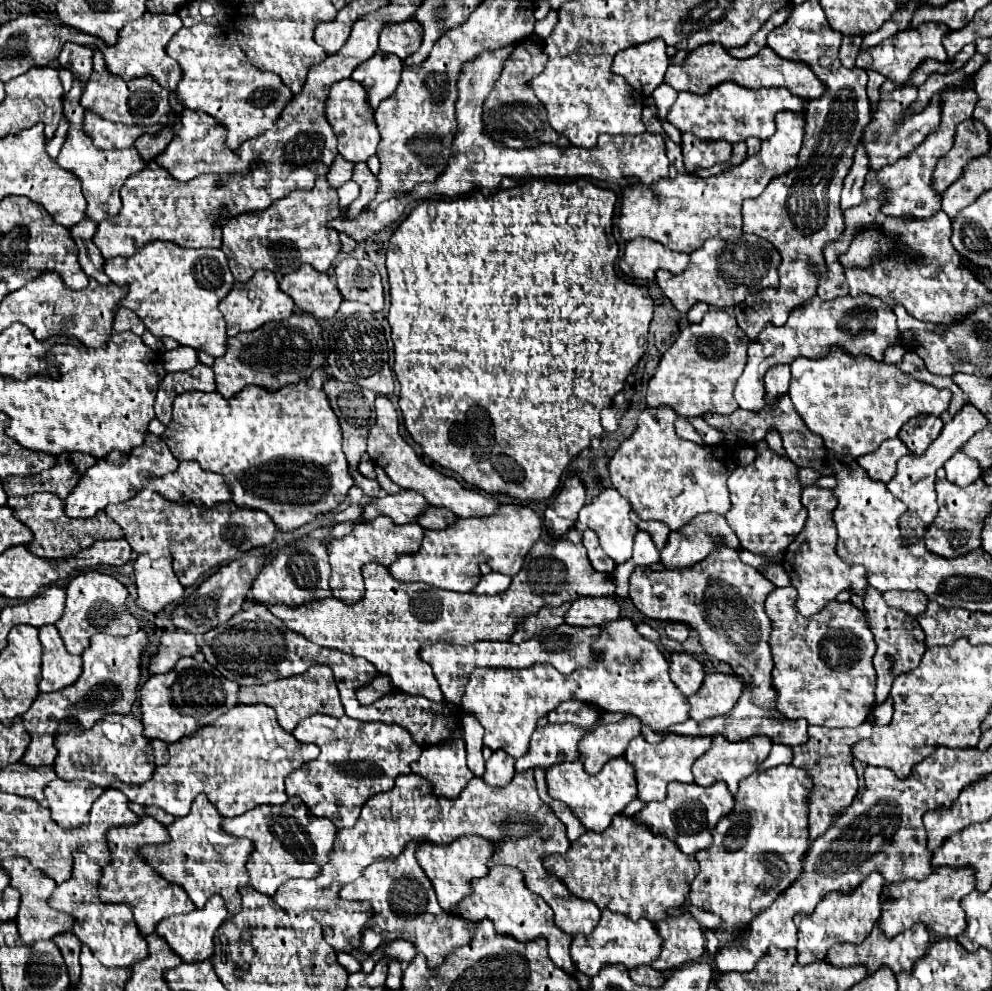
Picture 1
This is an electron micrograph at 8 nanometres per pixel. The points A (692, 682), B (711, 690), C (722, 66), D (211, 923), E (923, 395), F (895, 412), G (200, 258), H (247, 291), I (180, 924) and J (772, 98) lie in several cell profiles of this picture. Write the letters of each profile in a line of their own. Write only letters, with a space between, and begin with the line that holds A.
A
B
C
D I
E F
G
H
J

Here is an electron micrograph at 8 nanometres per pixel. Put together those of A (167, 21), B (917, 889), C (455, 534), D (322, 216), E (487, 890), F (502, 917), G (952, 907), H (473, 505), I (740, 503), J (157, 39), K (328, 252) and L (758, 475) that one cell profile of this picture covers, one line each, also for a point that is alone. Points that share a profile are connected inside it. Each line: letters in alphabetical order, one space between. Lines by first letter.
A J
B G
C
D K
E F
H
I L

